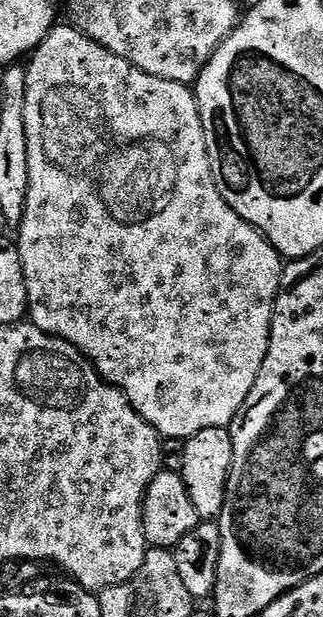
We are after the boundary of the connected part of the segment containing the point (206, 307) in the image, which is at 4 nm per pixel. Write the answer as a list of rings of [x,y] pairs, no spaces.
[[[70,24],[56,25],[30,55],[25,69],[29,188],[25,216],[17,227],[17,245],[25,272],[31,325],[78,348],[95,365],[100,378],[116,386],[135,411],[158,432],[160,438],[186,440],[197,436],[197,432],[205,432],[205,428],[230,427],[249,392],[253,392],[253,384],[257,384],[257,372],[261,372],[261,364],[265,364],[271,321],[285,262],[279,251],[255,227],[237,216],[229,204],[225,204],[213,176],[194,89],[186,82],[161,80],[161,76],[149,76],[149,72],[141,72],[141,68],[109,52]]]

